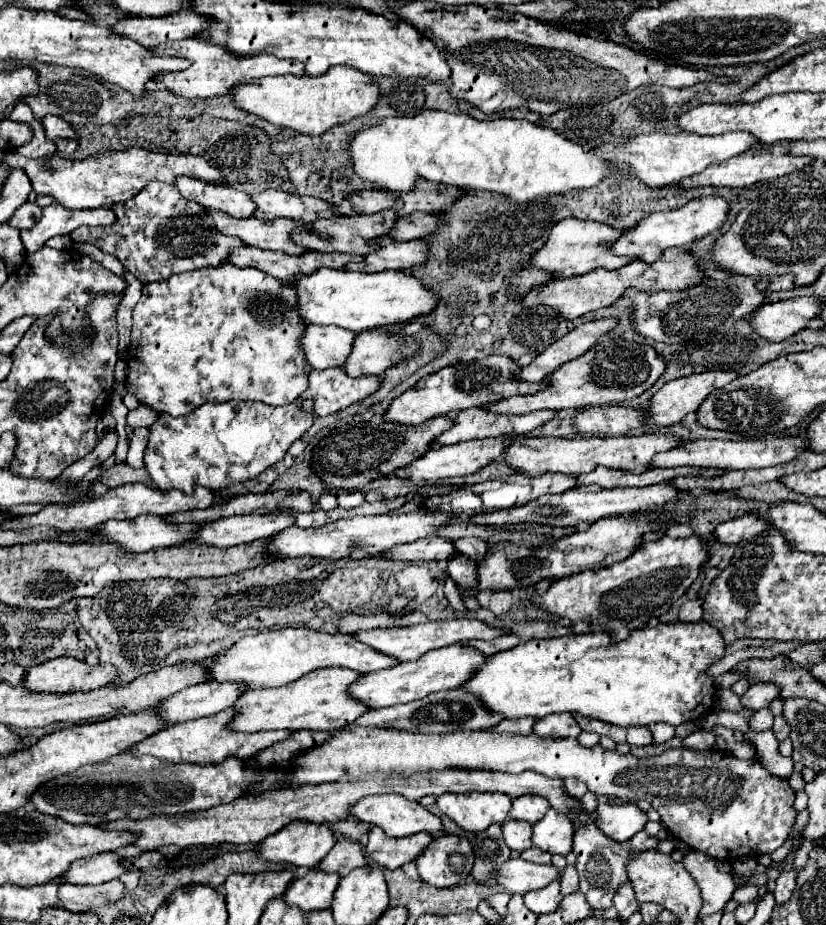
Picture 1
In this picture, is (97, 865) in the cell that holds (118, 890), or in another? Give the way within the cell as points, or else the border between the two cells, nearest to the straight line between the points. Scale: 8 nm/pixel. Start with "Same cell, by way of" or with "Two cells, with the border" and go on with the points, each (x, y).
Two cells, with the border (59, 883), (69, 882), (70, 884), (96, 885), (104, 882), (109, 882), (113, 879), (119, 879)

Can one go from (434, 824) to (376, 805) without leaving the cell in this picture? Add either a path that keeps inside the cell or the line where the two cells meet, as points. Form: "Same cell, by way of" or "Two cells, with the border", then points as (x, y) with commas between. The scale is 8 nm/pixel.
Same cell, by way of (386, 821)

